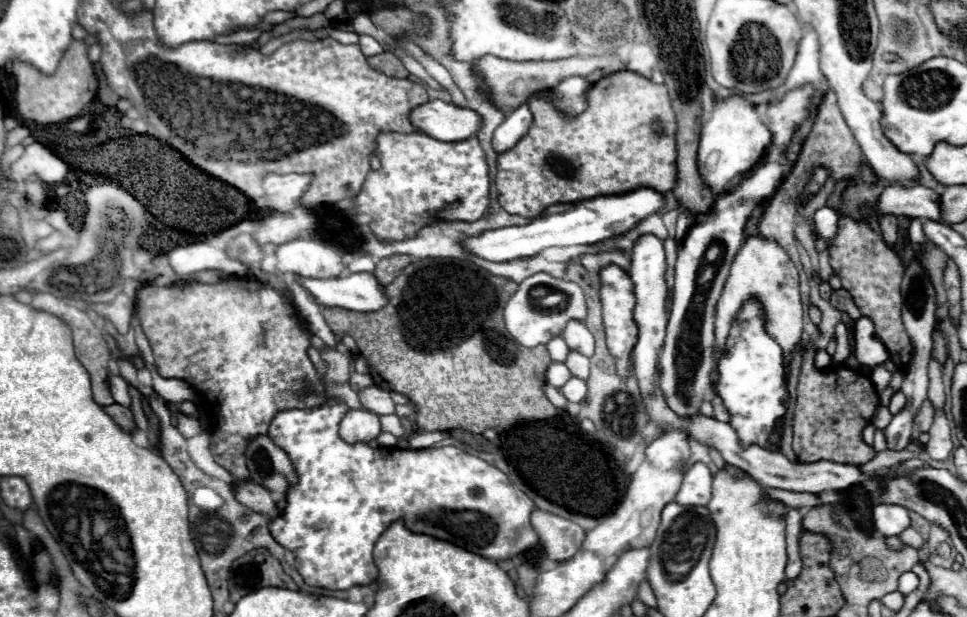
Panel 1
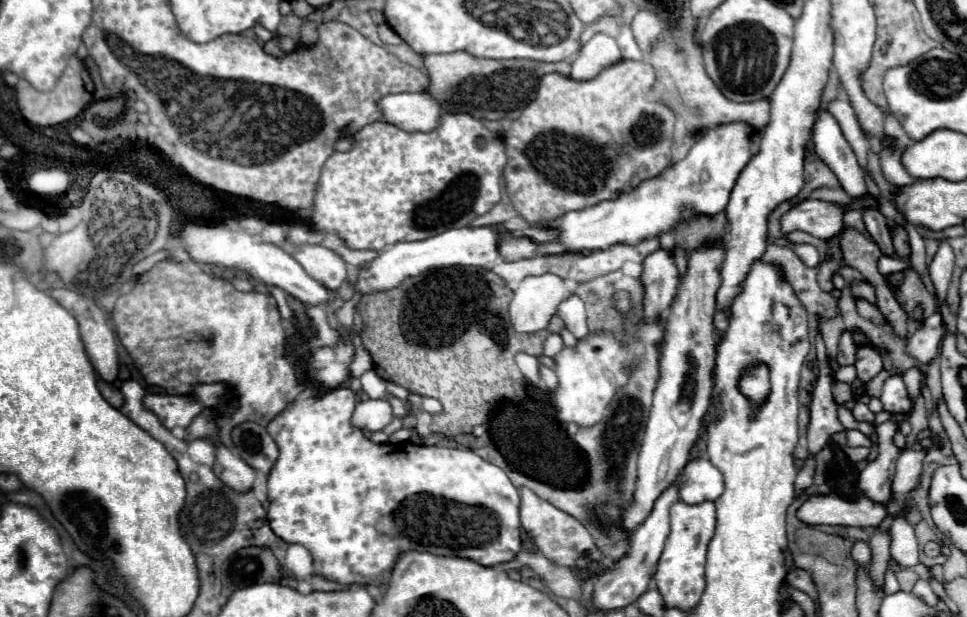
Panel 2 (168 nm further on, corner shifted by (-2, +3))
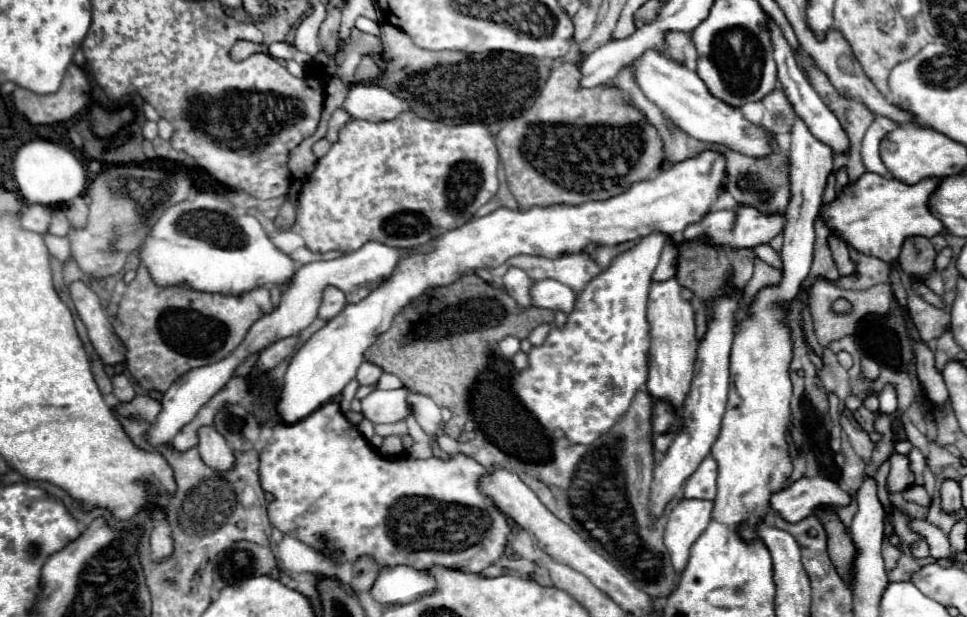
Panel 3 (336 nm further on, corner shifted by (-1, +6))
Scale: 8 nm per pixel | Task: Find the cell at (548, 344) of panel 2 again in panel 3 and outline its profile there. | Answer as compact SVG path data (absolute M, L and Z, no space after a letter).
M541 324L541 326L537 326L533 332L531 332L531 336L529 336L529 342L533 344L533 346L539 346L539 344L543 344L543 340L547 338L547 332L551 330L551 324Z

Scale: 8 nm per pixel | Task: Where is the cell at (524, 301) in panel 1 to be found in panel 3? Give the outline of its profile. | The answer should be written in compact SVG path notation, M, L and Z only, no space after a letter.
M509 268L503 276L503 284L507 288L507 294L519 304L519 308L529 308L531 304L531 284L533 278L521 268Z

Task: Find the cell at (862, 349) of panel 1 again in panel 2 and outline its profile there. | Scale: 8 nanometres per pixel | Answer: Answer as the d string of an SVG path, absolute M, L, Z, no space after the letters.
M860 347L856 353L856 371L862 381L870 381L882 371L882 357L872 347Z

